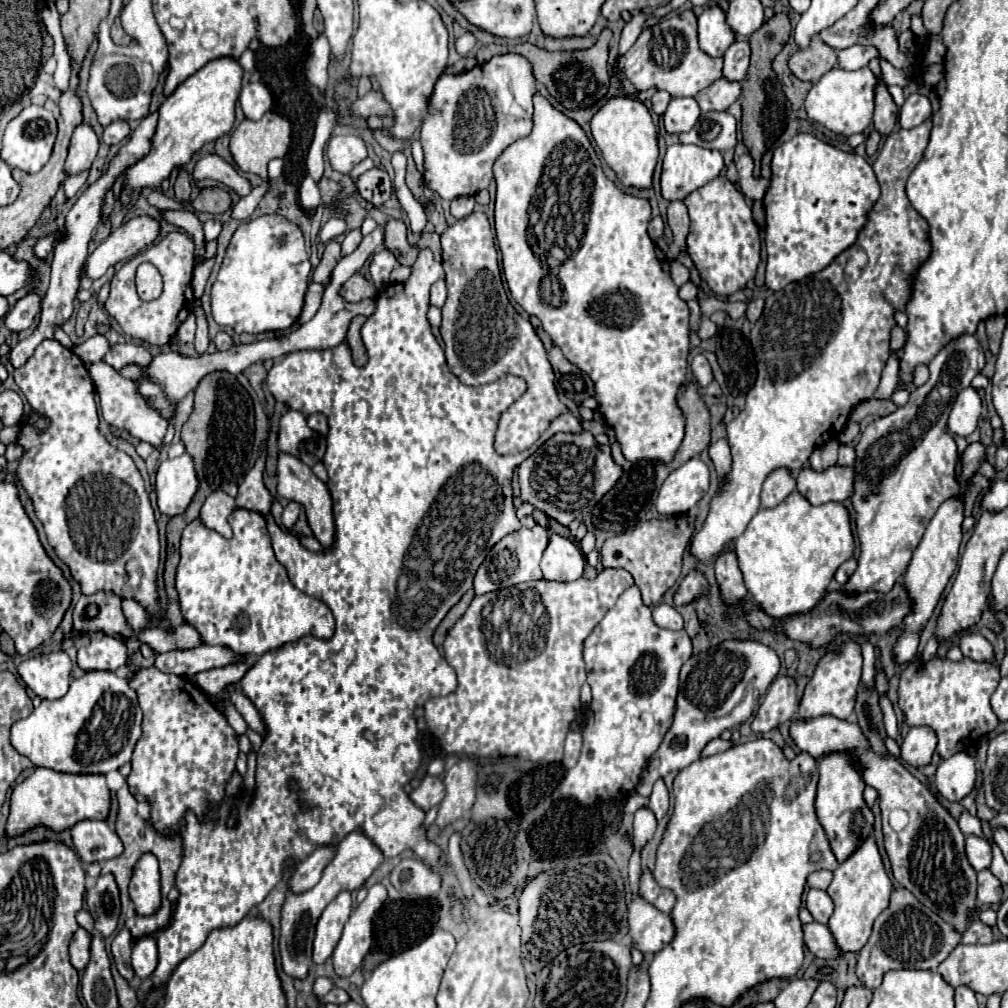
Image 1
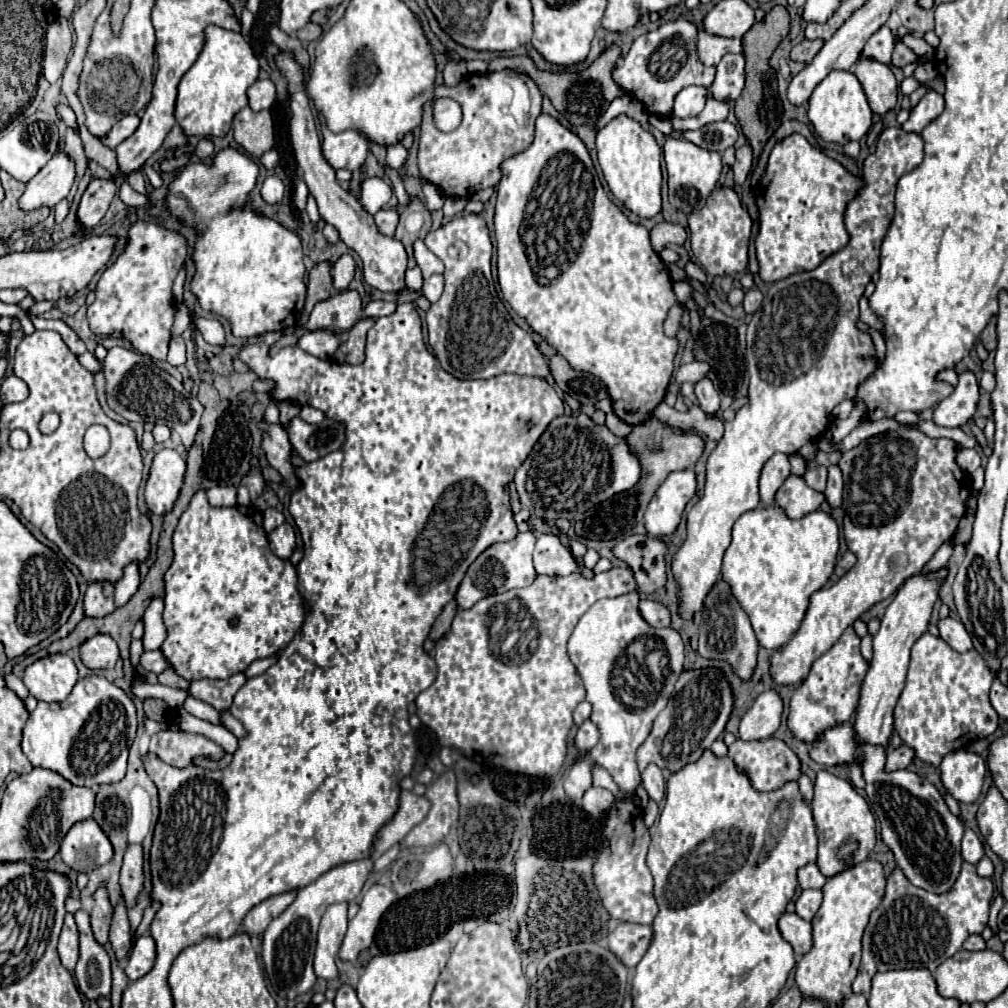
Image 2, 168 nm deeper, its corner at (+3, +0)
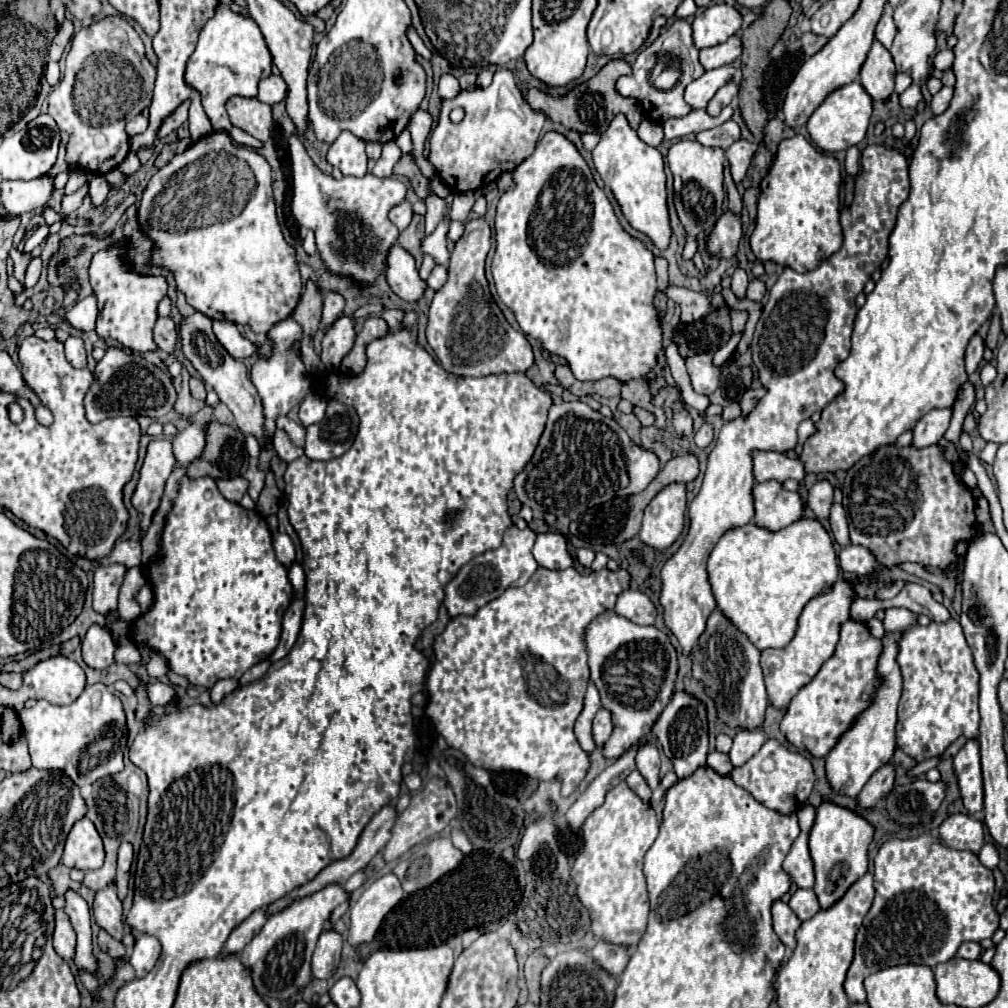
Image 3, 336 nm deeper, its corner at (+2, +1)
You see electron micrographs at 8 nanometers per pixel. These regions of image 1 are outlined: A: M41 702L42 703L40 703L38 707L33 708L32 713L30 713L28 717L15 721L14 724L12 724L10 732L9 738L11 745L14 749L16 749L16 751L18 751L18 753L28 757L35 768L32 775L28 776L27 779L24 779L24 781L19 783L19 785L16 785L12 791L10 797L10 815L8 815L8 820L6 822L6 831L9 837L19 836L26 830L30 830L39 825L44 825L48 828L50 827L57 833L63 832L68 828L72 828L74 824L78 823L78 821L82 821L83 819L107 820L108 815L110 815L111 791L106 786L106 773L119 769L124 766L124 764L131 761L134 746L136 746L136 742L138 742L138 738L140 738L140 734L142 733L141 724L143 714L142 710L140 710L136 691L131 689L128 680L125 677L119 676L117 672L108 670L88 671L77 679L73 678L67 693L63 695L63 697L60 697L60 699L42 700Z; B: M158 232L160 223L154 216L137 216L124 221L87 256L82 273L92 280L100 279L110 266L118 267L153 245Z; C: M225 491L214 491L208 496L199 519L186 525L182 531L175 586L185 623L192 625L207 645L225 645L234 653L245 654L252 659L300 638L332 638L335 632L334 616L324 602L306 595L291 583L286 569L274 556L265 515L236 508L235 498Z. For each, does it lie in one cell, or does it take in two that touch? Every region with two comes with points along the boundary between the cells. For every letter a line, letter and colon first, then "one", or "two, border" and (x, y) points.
A: two, border (35, 767), (43, 766), (62, 772), (101, 773), (105, 775)
B: one
C: two, border (236, 508), (228, 517), (232, 532), (230, 538), (203, 525), (199, 519)

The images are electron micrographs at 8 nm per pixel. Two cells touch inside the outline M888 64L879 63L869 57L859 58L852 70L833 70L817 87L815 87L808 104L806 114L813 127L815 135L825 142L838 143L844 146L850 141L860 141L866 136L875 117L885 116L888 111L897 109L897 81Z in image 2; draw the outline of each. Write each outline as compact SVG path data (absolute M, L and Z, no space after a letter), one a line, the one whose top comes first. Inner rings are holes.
M862 57L854 65L852 72L857 76L859 83L861 83L866 99L868 99L871 111L873 111L875 117L885 116L888 111L897 109L898 83L888 64L879 63L873 58Z
M833 70L815 87L808 104L806 114L815 135L825 142L844 146L850 141L860 141L866 136L875 114L871 111L868 99L861 83L852 70Z

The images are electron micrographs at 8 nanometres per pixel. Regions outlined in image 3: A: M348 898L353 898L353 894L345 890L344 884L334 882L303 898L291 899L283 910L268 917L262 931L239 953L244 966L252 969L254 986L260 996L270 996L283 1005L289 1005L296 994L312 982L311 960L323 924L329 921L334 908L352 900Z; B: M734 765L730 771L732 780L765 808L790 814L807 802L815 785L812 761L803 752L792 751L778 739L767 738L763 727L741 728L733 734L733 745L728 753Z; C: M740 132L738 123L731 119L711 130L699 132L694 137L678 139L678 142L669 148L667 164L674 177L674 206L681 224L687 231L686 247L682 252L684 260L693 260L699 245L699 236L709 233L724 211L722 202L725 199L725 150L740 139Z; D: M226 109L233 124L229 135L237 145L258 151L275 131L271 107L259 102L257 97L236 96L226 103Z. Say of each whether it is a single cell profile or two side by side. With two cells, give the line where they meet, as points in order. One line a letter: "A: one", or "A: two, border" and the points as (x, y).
A: one
B: two, border (767, 739), (744, 763), (734, 767)
C: two, border (692, 137), (703, 145), (720, 147), (724, 151)
D: two, border (233, 127), (240, 127), (262, 142)

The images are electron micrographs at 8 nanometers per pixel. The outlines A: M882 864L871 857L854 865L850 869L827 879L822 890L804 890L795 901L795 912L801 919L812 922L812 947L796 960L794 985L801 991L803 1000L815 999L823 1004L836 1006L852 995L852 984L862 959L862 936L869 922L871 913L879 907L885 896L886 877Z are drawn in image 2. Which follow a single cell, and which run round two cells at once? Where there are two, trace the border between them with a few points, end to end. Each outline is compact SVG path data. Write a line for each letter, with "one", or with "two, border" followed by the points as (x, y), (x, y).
A: two, border (822, 890), (822, 899), (812, 921)

